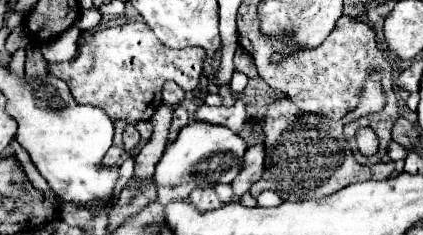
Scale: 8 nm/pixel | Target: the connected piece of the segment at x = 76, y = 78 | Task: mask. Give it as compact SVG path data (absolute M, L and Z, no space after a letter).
M132 21L114 29L82 33L76 57L68 63L46 63L46 69L68 83L70 93L78 103L96 105L110 115L116 135L106 153L106 165L116 165L124 155L122 133L126 125L148 121L154 115L156 99L162 103L162 85L166 81L182 83L184 91L194 91L202 75L204 57L206 51L200 47L190 47L190 51L170 49L158 41L146 23Z

